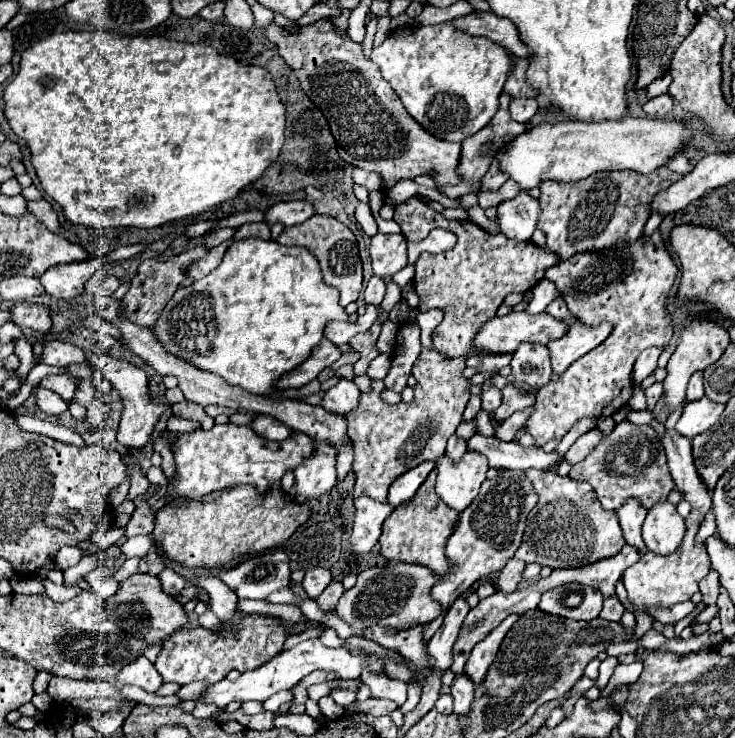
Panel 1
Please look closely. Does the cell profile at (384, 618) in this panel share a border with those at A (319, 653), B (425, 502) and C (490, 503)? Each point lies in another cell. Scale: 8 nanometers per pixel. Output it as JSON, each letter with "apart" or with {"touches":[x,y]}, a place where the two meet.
{"A":"apart","B":{"touches":[417,563]},"C":{"touches":[434,597]}}

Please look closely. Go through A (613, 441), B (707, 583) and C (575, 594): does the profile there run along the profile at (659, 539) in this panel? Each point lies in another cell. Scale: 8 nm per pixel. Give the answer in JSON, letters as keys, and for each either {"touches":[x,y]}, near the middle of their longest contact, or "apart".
{"A":{"touches":[656,503]},"B":"apart","C":"apart"}

